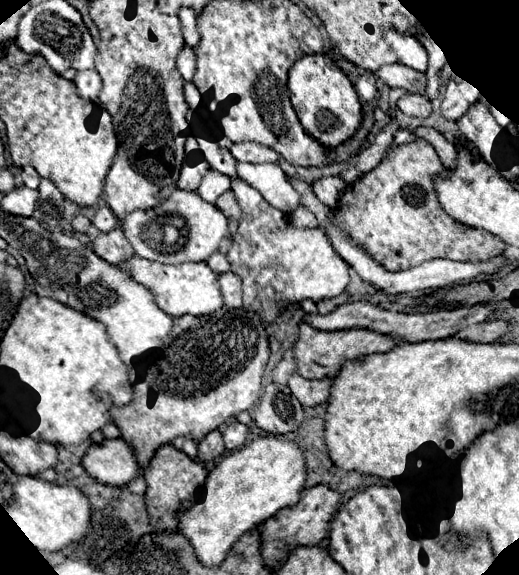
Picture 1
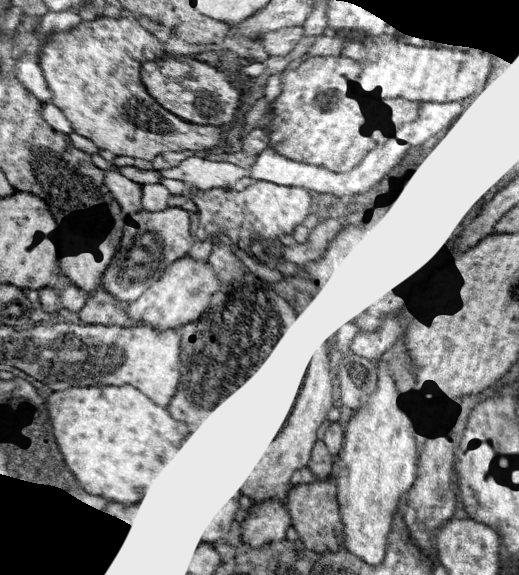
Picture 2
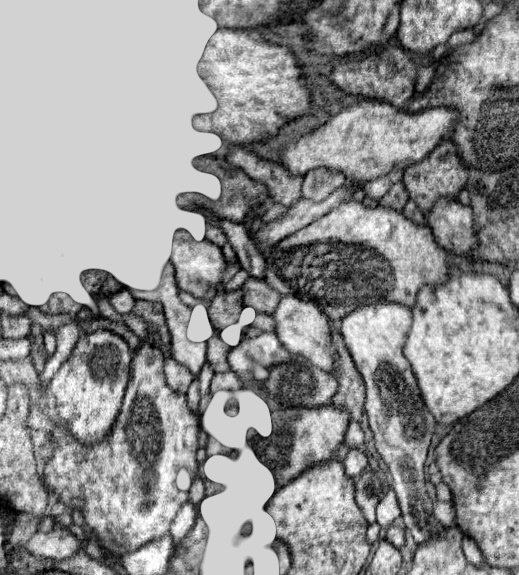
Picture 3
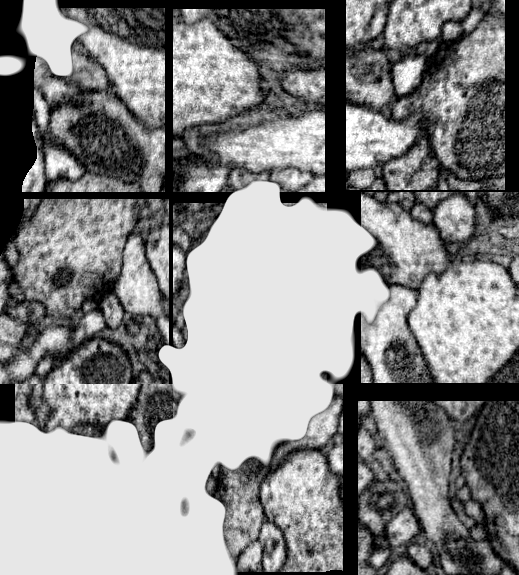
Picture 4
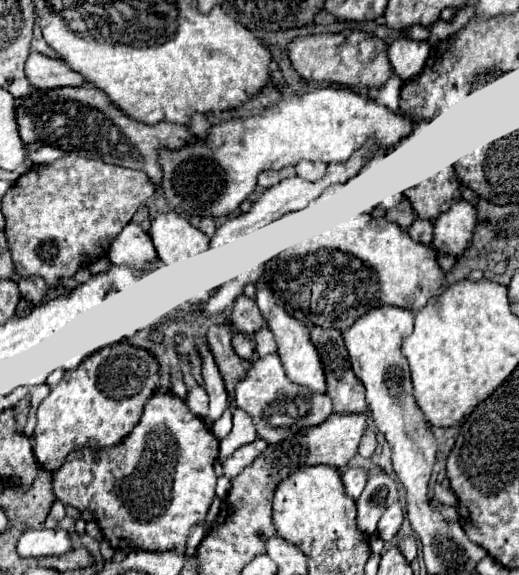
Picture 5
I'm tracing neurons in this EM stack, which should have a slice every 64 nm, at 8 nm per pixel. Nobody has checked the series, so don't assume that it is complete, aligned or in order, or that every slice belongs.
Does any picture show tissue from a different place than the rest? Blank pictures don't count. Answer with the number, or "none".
none

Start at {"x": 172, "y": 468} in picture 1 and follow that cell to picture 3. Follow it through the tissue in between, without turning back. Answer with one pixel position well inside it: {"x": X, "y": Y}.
{"x": 442, "y": 173}

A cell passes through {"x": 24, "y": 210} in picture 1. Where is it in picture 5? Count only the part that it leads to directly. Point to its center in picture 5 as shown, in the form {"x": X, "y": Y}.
{"x": 390, "y": 523}

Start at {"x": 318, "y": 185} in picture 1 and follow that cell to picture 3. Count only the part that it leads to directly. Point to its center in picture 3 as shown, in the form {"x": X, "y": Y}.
{"x": 124, "y": 304}

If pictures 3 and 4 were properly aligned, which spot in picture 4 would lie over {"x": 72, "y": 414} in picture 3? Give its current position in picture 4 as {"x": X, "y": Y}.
{"x": 85, "y": 396}

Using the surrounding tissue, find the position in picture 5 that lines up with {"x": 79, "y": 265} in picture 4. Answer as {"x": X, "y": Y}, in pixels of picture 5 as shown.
{"x": 71, "y": 237}

